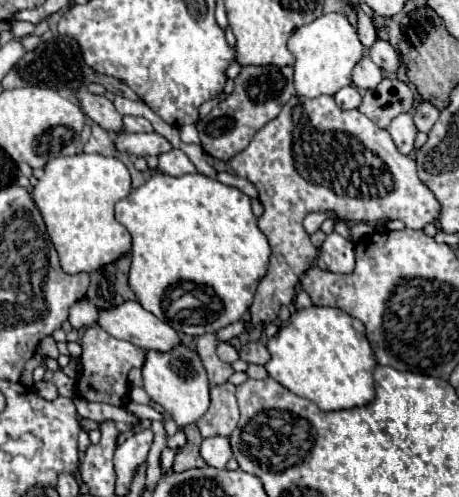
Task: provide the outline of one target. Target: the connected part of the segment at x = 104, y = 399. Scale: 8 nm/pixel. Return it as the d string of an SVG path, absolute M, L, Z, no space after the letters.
M100 325L88 327L84 337L80 339L80 345L82 345L82 357L80 357L82 377L78 381L80 395L88 401L122 407L128 401L128 371L132 367L142 367L146 351L132 345L130 341L122 341L108 335Z

